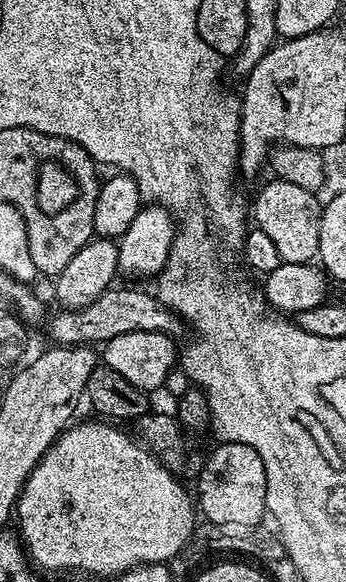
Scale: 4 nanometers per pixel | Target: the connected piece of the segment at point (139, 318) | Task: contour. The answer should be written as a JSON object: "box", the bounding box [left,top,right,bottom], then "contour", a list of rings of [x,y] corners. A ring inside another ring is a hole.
{"box":[46,286,185,347],"contour":[[[112,286],[103,291],[89,305],[74,309],[59,309],[55,316],[50,316],[46,324],[51,334],[50,342],[55,345],[74,347],[76,345],[102,345],[121,333],[161,332],[177,337],[185,325],[179,315],[160,302],[158,296],[135,287]]]}

